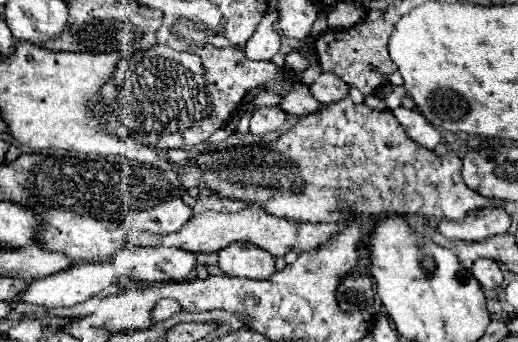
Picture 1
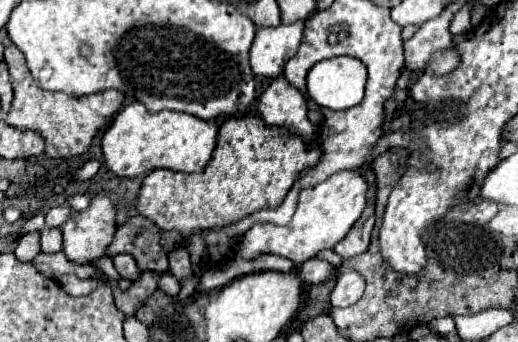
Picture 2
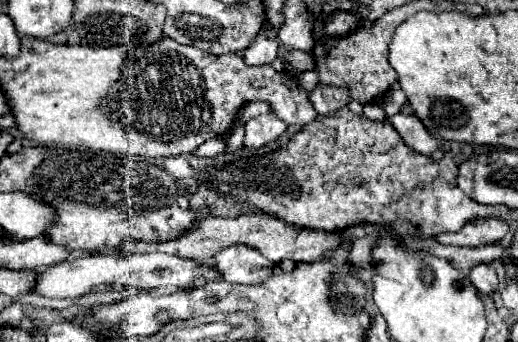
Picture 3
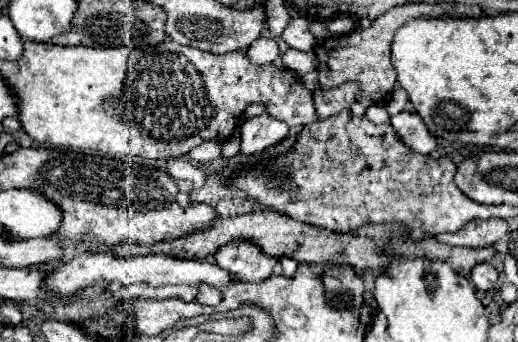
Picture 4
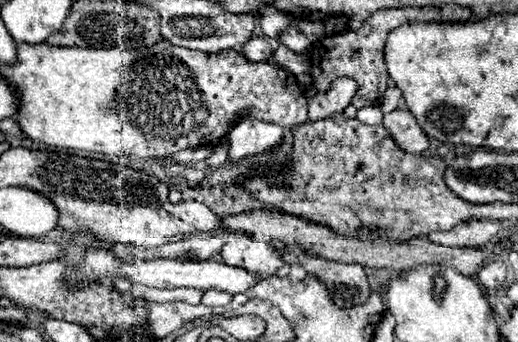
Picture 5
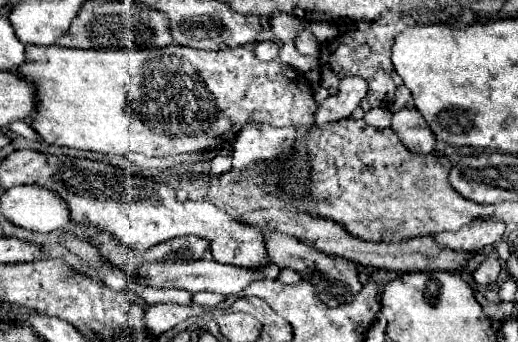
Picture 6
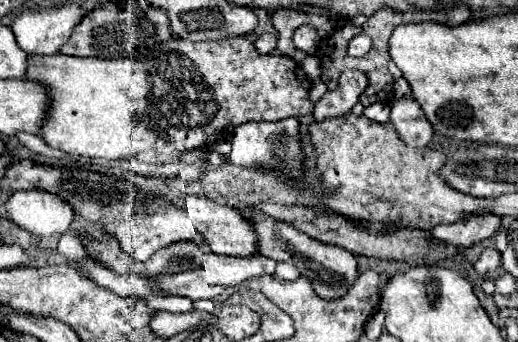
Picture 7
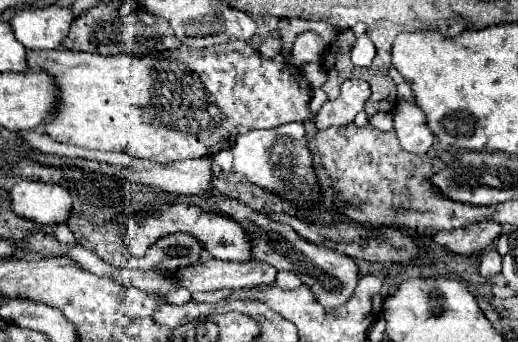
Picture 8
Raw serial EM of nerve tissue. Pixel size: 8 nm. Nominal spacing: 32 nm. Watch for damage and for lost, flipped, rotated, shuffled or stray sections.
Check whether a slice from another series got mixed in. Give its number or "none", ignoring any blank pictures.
2

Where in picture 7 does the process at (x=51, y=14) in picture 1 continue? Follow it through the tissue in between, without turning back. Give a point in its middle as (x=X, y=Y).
(x=38, y=32)

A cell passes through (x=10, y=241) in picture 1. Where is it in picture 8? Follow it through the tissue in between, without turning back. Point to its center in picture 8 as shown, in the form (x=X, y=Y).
(x=48, y=203)

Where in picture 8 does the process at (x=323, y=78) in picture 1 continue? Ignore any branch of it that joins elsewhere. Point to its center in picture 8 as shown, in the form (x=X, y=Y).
(x=356, y=93)

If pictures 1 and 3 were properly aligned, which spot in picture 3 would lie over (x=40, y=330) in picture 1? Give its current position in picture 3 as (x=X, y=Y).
(x=43, y=323)

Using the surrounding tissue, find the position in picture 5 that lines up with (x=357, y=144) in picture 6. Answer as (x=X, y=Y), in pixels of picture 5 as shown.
(x=349, y=144)

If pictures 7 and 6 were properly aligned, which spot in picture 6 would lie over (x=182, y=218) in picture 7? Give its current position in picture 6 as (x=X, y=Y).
(x=180, y=211)

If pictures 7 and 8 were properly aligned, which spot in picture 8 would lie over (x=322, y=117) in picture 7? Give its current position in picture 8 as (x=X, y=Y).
(x=324, y=124)

